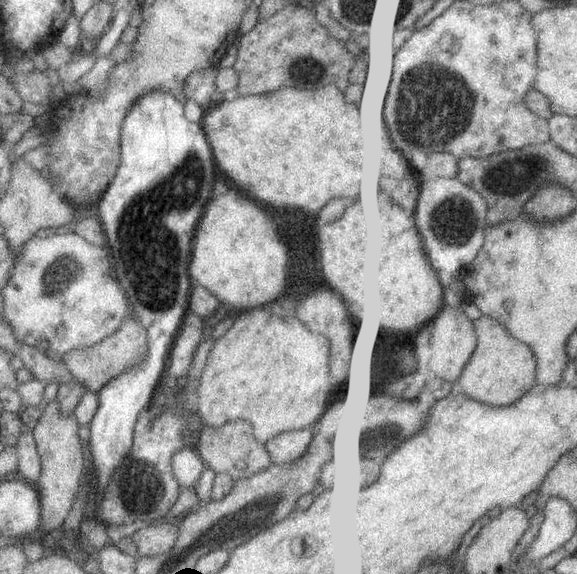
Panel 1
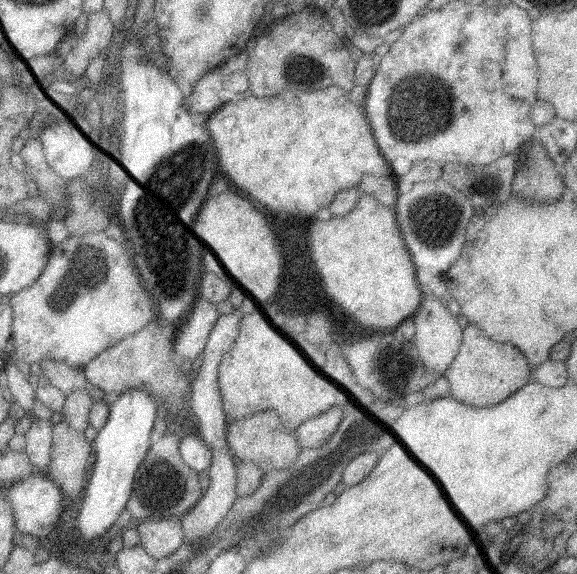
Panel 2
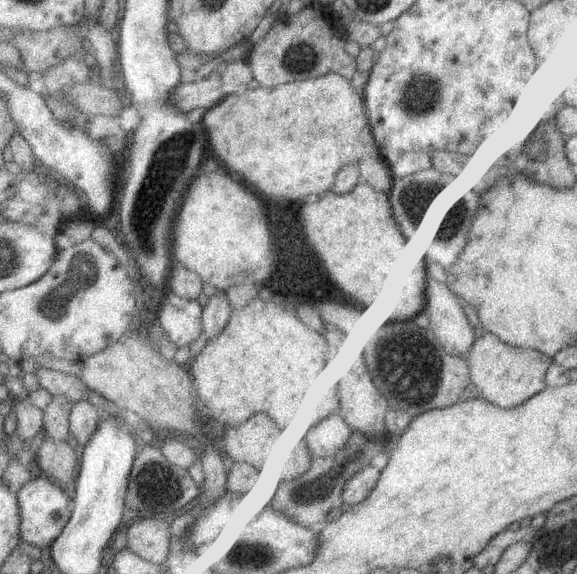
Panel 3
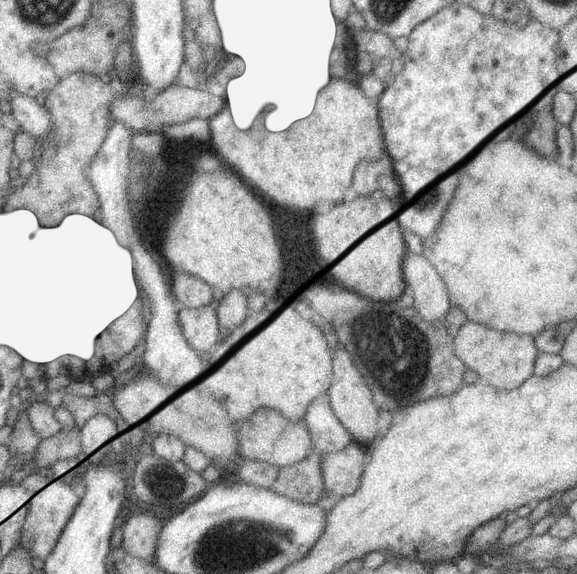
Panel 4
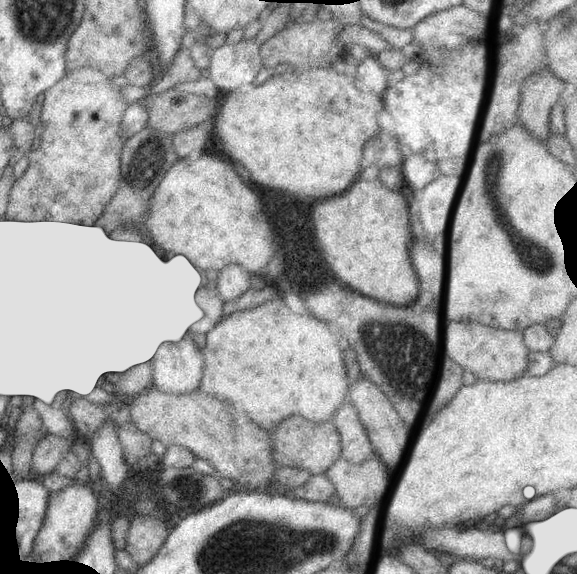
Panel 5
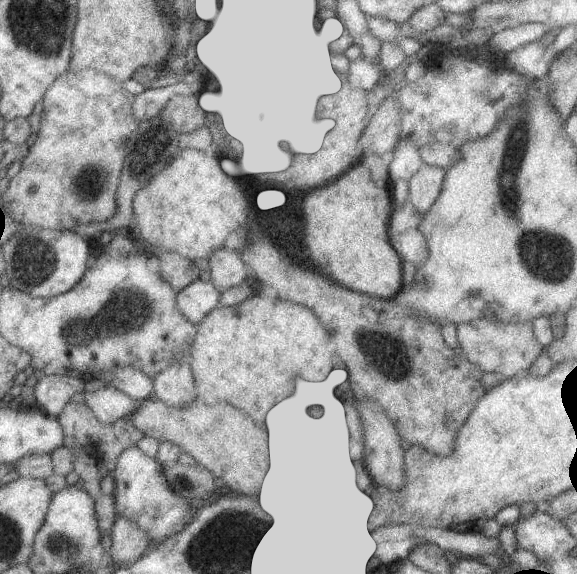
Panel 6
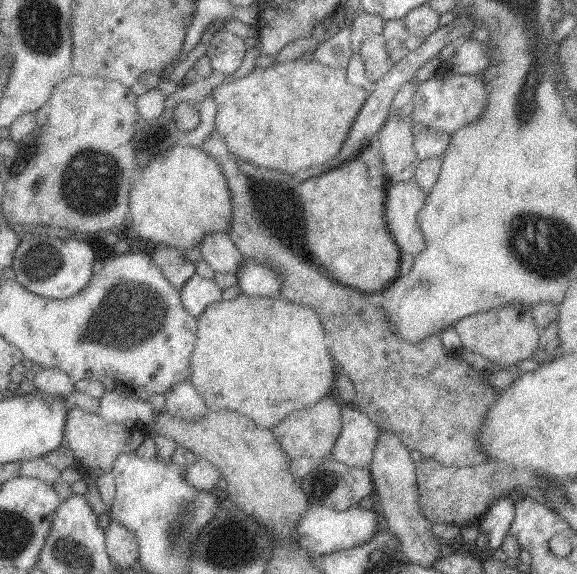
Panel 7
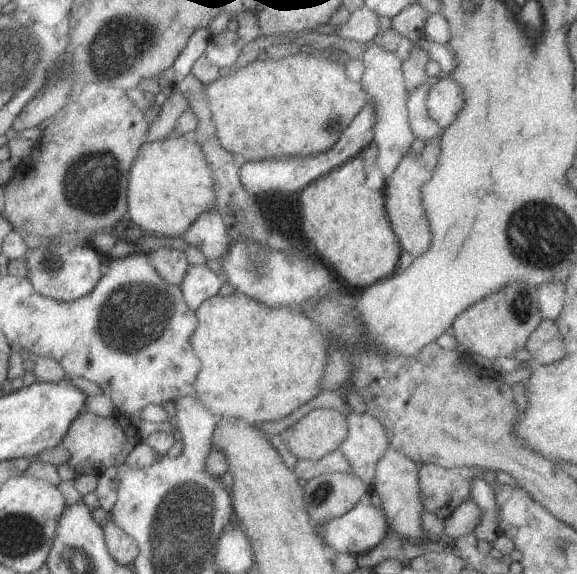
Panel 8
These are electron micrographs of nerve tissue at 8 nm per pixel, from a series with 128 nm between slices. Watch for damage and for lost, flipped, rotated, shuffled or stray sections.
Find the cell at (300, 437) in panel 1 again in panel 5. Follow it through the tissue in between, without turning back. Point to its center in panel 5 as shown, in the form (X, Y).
(356, 446)

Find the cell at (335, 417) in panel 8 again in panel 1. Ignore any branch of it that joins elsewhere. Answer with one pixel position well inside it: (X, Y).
(236, 449)

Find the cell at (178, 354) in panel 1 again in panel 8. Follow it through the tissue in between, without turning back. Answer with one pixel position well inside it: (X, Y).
(202, 282)

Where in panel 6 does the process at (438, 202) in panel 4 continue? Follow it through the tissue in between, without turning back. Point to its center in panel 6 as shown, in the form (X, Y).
(424, 187)

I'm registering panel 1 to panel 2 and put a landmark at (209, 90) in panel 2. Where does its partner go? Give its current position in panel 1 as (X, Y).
(201, 85)

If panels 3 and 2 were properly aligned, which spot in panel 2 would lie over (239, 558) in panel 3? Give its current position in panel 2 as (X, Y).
(237, 548)

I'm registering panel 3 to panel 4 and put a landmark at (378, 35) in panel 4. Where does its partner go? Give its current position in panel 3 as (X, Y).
(366, 23)

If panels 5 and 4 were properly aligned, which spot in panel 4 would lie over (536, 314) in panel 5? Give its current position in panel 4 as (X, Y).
(542, 311)

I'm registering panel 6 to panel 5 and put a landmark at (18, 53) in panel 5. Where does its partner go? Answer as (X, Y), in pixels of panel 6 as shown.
(16, 52)

